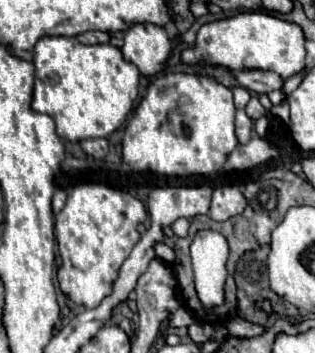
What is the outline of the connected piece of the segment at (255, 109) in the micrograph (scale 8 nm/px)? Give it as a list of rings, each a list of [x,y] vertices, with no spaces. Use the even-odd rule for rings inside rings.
[[[253,95],[251,97],[251,101],[247,103],[247,107],[245,107],[245,111],[247,111],[247,115],[253,119],[253,121],[257,121],[259,117],[263,117],[267,111],[265,111],[265,107],[259,103],[259,99]]]

